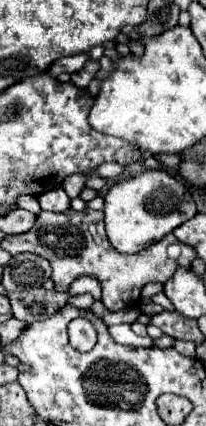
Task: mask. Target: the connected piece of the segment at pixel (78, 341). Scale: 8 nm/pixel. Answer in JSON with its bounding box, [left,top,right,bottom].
[69,318,97,350]

